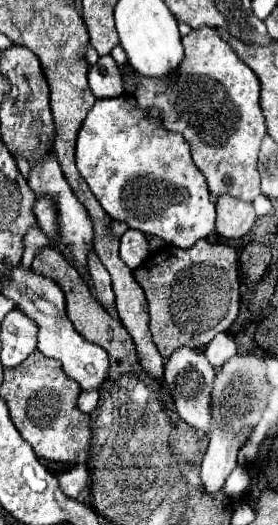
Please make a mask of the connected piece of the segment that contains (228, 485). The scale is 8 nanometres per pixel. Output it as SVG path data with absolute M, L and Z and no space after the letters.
M243 467L233 469L233 473L227 477L223 491L231 497L231 499L239 499L241 493L247 489L249 485L249 473Z

